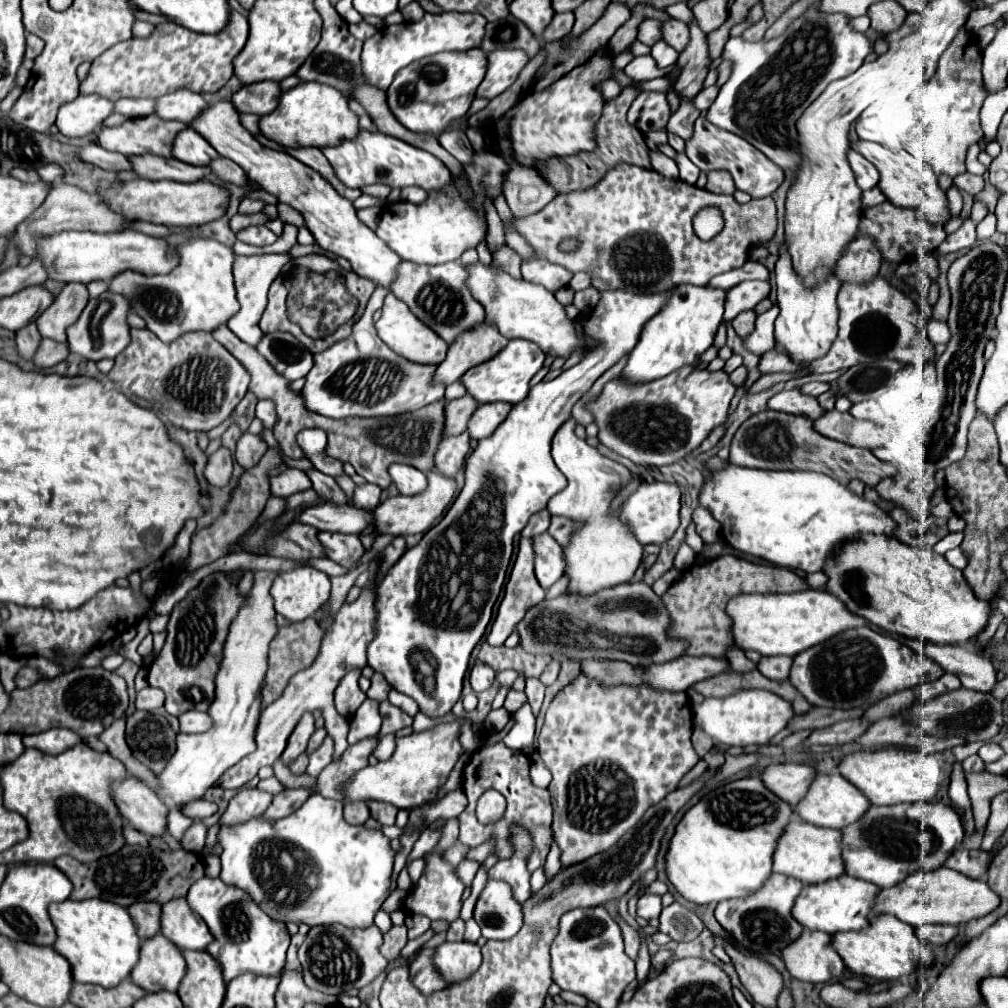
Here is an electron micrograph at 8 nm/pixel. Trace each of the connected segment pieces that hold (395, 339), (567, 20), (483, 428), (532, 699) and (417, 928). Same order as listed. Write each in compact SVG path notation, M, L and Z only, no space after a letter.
M392 292L384 298L382 316L376 320L376 332L384 340L384 344L388 344L394 352L398 352L400 356L404 356L416 364L436 364L438 366L448 352L448 344L440 336L436 336L426 324L422 324L408 310L408 306L404 302L400 302Z
M572 12L556 14L556 16L552 18L552 22L548 24L548 28L544 30L542 38L544 38L546 42L558 42L558 40L562 40L562 38L572 30L572 26L574 26L574 14L572 14Z
M494 402L494 404L480 404L468 422L468 432L474 440L482 440L492 436L492 432L504 422L508 412L512 410L510 404Z
M526 678L526 696L528 696L528 704L532 706L534 714L538 714L542 700L544 700L544 684L538 678Z
M409 914L406 916L406 926L408 929L408 938L414 940L414 938L422 936L430 928L430 920L426 916Z

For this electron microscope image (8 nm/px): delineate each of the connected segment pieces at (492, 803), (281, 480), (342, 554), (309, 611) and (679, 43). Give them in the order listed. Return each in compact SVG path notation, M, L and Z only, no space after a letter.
M488 790L478 800L476 816L480 824L494 824L496 820L500 820L500 816L504 816L504 808L506 808L504 796L496 790Z
M286 470L278 476L274 476L270 480L270 490L274 496L280 496L280 498L286 498L294 492L302 492L310 486L310 480L306 478L304 472L300 470Z
M318 532L318 540L330 560L336 560L340 566L352 570L354 562L364 554L358 534L336 534L336 532Z
M294 568L274 578L270 594L278 614L290 622L314 616L330 598L330 578L316 568Z
M670 18L666 22L662 22L662 38L666 44L670 44L676 50L682 50L688 42L688 26L676 18Z

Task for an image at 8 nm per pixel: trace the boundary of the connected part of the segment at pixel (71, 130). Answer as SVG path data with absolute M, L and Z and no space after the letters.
M80 94L76 100L62 104L56 126L64 136L86 136L94 132L110 114L114 104L96 94Z

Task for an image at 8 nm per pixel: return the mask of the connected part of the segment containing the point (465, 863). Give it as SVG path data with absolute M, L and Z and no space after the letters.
M464 858L460 864L458 864L458 876L462 878L462 882L466 884L466 886L470 886L472 884L472 880L474 880L474 876L476 876L476 872L478 872L478 868L480 868L480 864L476 862L476 860L470 860L470 858Z

